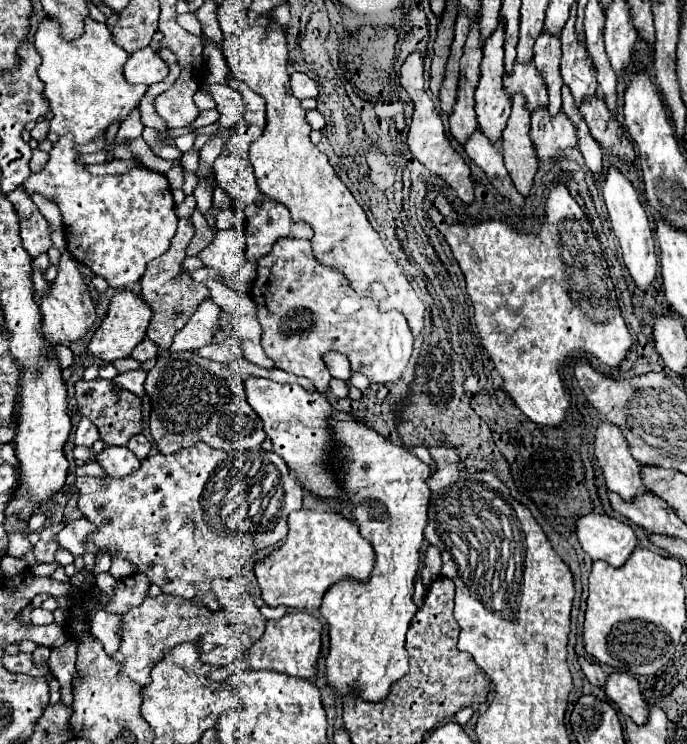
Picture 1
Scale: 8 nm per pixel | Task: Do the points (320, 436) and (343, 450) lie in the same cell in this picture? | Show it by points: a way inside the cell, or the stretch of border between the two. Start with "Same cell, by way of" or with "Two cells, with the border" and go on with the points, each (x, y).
Two cells, with the border (332, 417), (327, 420), (333, 439), (333, 447), (329, 450), (329, 463), (327, 466), (333, 474), (337, 475), (341, 498), (351, 504)

